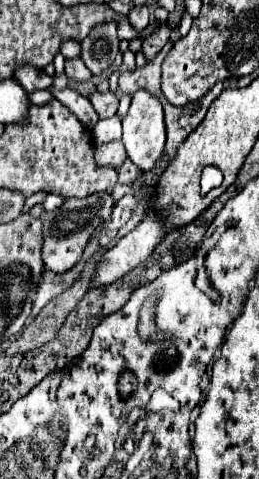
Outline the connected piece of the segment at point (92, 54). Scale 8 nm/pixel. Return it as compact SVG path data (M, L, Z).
M105 23L91 31L87 39L81 41L81 59L93 75L99 75L107 69L119 53L119 39L115 31L115 23Z

